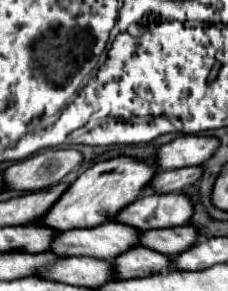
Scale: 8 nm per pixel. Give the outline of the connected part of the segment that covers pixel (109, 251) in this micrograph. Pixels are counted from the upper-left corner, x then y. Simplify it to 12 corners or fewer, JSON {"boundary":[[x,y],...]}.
{"boundary":[[117,222],[53,236],[59,258],[117,258],[141,232]]}

